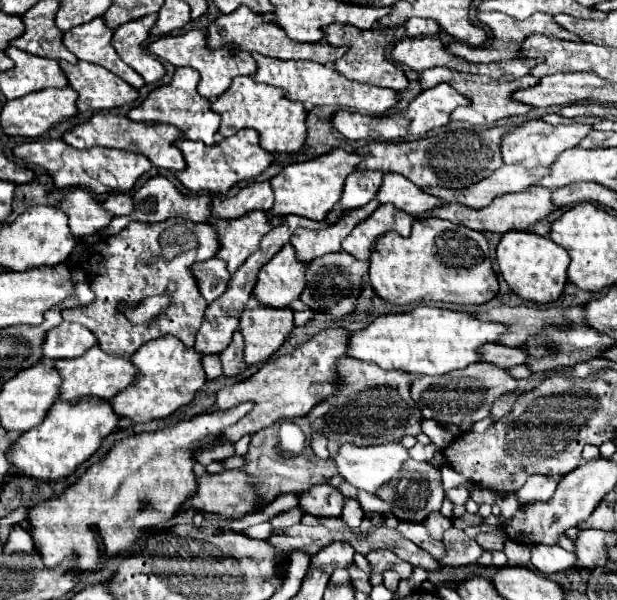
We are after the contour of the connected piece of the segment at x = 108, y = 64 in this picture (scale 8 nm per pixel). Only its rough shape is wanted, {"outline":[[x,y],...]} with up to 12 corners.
{"outline":[[102,17],[66,31],[68,51],[134,89],[144,79],[116,55]]}

